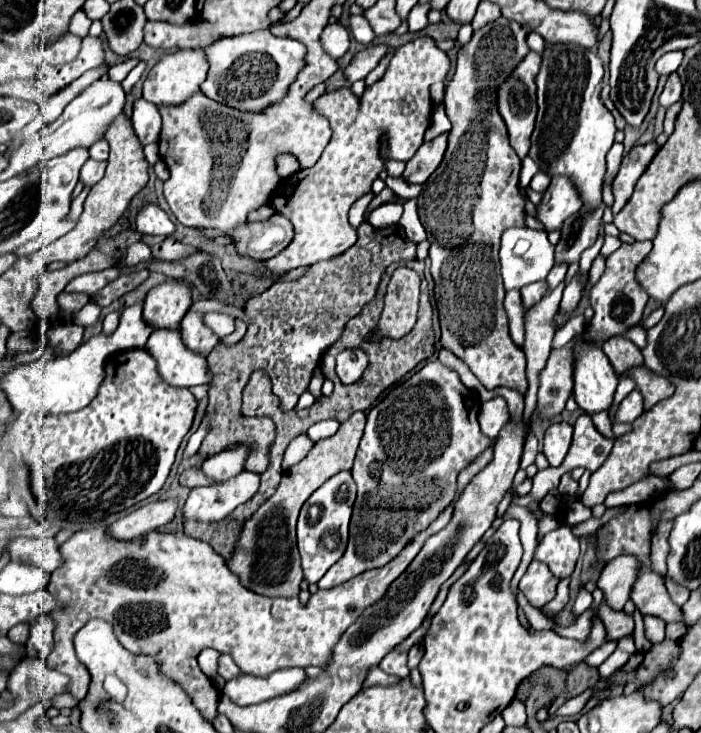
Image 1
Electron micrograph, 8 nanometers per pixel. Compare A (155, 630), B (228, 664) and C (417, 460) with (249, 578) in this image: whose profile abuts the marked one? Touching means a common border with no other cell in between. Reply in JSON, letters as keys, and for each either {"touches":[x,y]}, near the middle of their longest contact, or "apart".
{"A":{"touches":[250,589]},"B":"apart","C":{"touches":[359,441]}}

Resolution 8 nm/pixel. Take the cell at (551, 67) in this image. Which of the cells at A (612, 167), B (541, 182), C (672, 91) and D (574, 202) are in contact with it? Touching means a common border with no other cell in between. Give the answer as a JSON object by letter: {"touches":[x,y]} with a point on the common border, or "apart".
{"A":{"touches":[605,164]},"B":{"touches":[546,172]},"C":"apart","D":{"touches":[573,183]}}

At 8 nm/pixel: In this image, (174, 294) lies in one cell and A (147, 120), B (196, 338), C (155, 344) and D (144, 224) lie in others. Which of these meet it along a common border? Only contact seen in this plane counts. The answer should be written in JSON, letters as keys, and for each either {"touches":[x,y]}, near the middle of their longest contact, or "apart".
{"A":"apart","B":{"touches":[183,317]},"C":{"touches":[166,328]},"D":"apart"}

